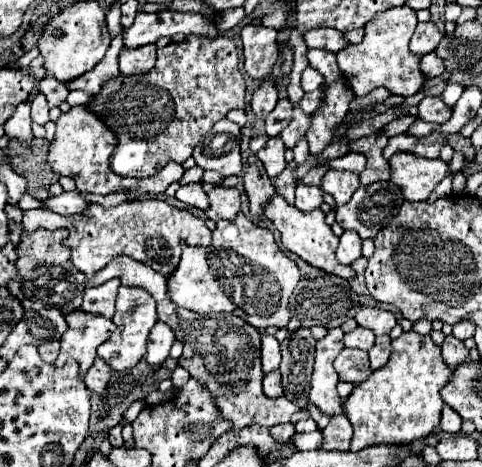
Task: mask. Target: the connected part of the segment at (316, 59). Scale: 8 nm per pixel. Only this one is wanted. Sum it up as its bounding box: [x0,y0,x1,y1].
[309,50,341,84]

